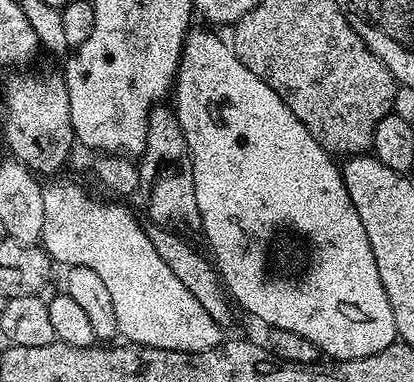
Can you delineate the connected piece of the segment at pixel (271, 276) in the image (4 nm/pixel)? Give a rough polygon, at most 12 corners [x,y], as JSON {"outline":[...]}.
{"outline":[[228,40],[175,76],[228,296],[332,359],[396,342],[340,164]]}

